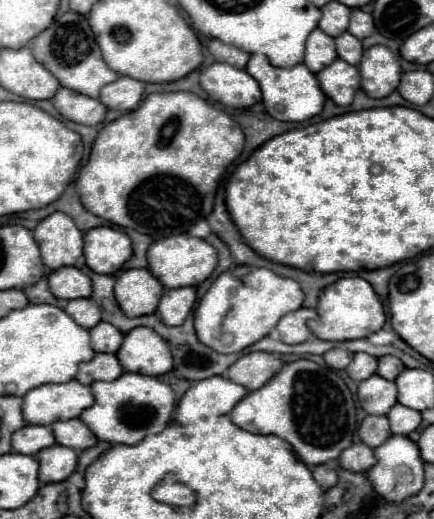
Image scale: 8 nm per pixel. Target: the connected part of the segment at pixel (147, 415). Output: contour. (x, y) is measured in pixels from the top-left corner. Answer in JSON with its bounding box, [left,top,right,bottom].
[80,372,174,444]

